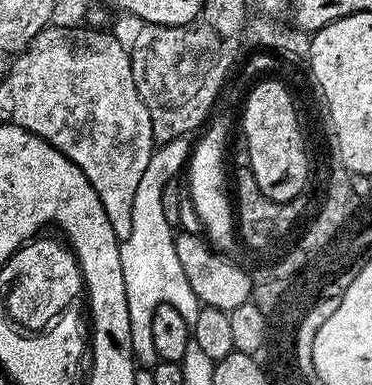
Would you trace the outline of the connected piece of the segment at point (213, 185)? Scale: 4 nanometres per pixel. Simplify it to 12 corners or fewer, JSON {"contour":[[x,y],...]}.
{"contour":[[221,123],[189,159],[191,202],[210,245],[234,255],[237,218],[225,204]]}

